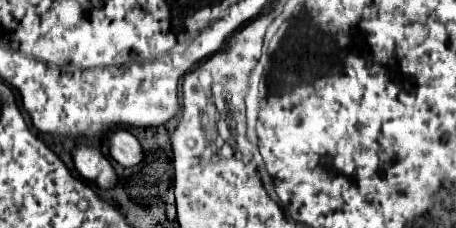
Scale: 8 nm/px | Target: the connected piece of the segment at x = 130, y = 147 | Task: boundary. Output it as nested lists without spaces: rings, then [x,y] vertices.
[[[112,129],[108,133],[108,143],[110,143],[112,159],[118,161],[122,167],[134,167],[142,161],[142,147],[130,131]]]

